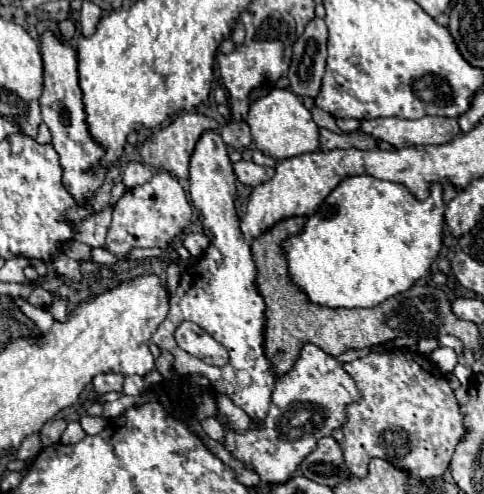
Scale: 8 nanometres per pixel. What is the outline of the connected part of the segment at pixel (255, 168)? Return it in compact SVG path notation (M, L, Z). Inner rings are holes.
M238 161L234 163L234 173L240 179L240 183L250 185L250 187L258 187L264 181L270 181L274 175L272 167L260 167L256 163L248 163L248 161Z

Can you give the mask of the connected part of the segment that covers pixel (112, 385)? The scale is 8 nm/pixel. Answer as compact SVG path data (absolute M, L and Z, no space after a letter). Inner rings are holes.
M102 373L102 375L96 375L94 377L94 389L96 393L110 393L110 391L122 391L122 381L124 381L124 375L120 373Z

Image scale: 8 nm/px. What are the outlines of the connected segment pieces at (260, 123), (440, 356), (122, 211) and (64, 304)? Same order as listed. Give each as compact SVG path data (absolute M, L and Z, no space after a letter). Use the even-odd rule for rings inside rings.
M274 87L268 91L268 95L256 99L248 109L246 123L252 129L256 149L260 149L264 155L276 159L288 159L294 155L318 151L318 125L312 121L310 111L288 89Z
M448 347L436 349L436 351L430 355L430 359L440 367L440 371L442 371L444 375L452 373L454 367L458 365L458 355L456 355L456 351L454 351L454 349L448 349Z
M164 171L152 175L144 185L128 189L124 197L114 205L112 223L106 235L106 249L118 259L126 261L128 253L136 247L168 247L190 223L192 207L188 205L182 185Z
M54 295L54 301L52 301L52 305L50 305L50 309L48 309L50 313L52 313L52 317L56 319L56 321L60 321L60 323L64 323L64 321L68 321L68 317L70 317L70 307L68 307L68 299L64 299L64 297L60 297L60 295Z

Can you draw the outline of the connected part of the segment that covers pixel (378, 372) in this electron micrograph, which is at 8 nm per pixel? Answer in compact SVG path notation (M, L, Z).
M394 349L394 353L368 353L366 357L344 363L344 371L356 381L356 387L360 389L360 401L346 405L346 423L342 425L344 439L340 441L340 447L348 471L356 477L364 477L370 459L380 457L396 465L396 469L406 471L410 477L442 477L450 465L456 445L464 435L460 405L446 377L438 373L436 367L424 355L402 349Z

